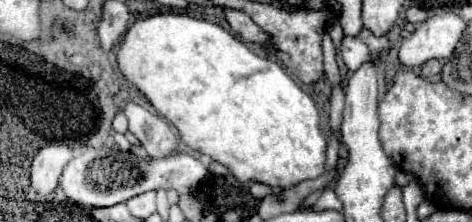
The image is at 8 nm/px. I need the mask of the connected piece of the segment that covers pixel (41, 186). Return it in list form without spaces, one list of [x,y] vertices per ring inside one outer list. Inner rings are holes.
[[[47,145],[43,147],[31,165],[31,187],[39,195],[49,195],[59,187],[61,173],[69,159],[73,157],[73,151],[65,145]]]

